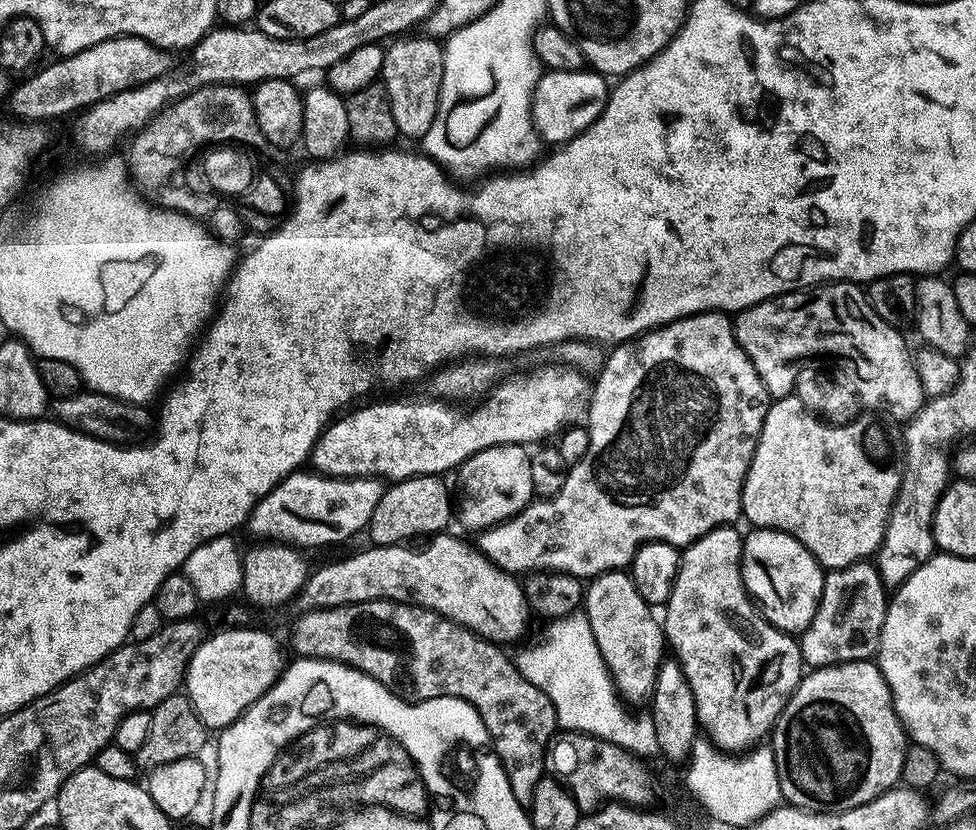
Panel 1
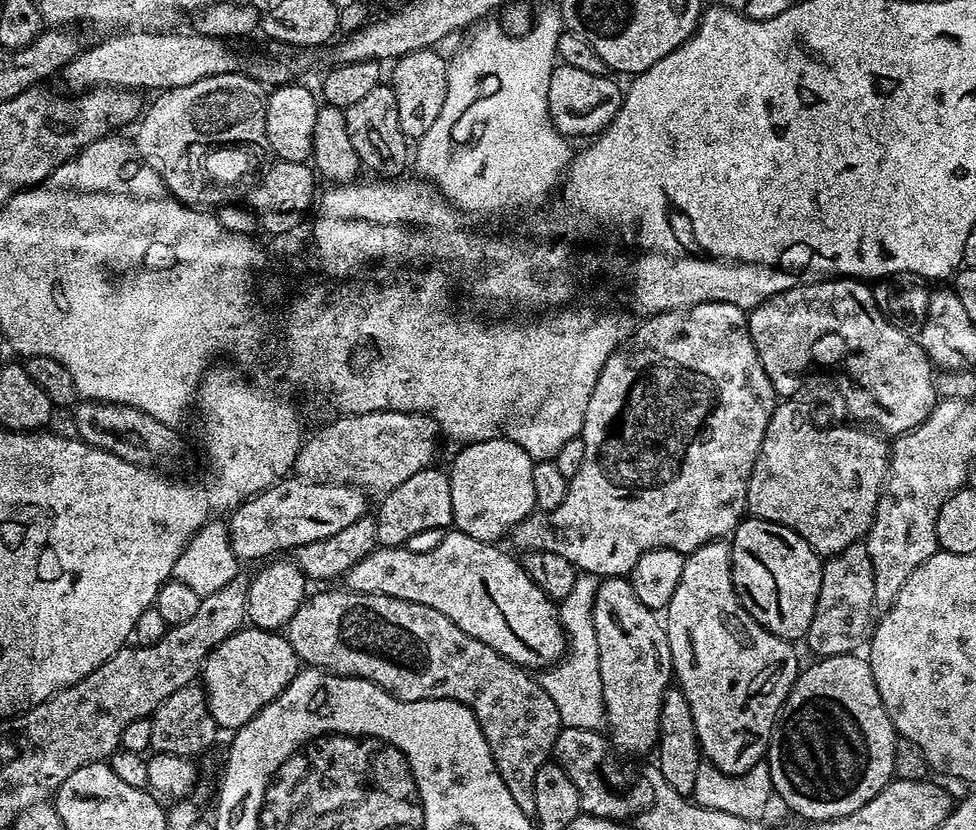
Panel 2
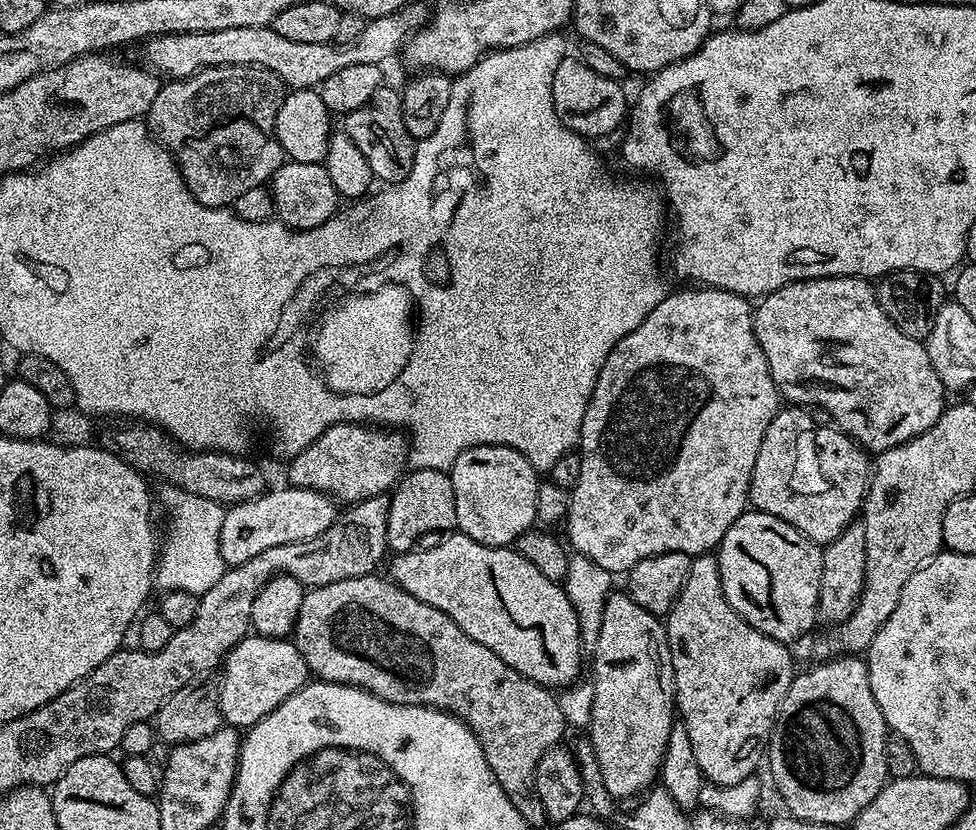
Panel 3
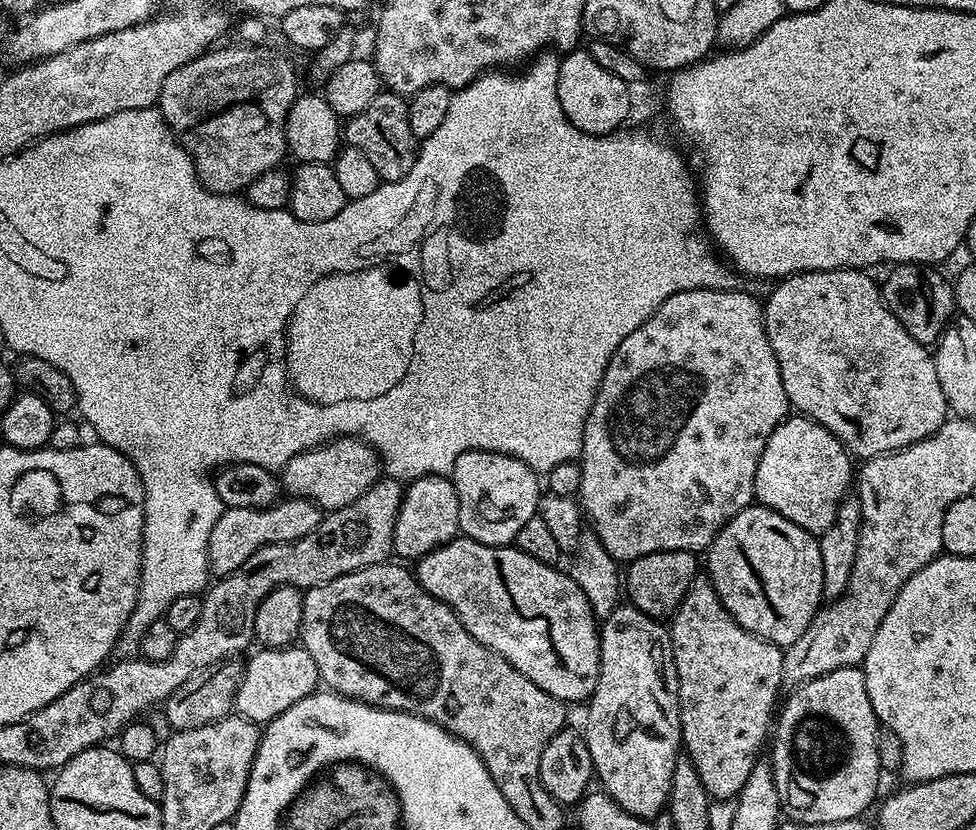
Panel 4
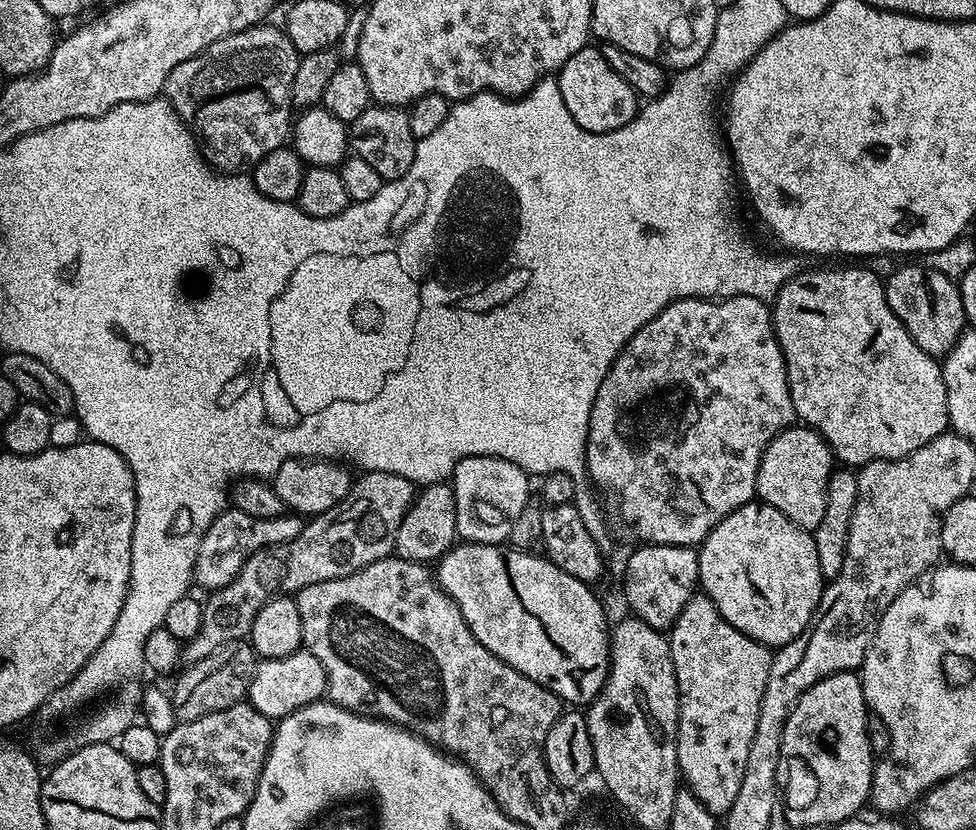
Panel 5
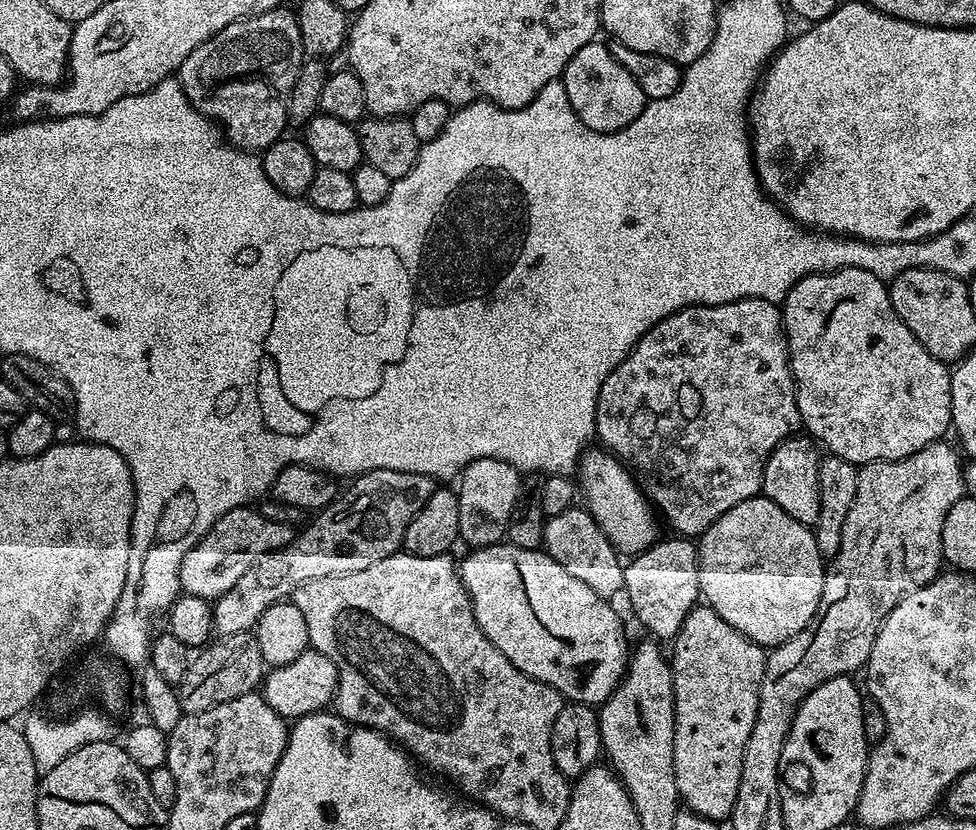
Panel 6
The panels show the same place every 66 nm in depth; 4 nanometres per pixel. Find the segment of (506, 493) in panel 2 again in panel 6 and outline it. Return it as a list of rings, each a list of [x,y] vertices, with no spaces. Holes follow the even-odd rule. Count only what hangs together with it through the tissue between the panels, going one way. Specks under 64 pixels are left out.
[[[478,458],[464,467],[458,477],[458,522],[463,543],[483,546],[499,544],[505,539],[520,500],[520,479],[521,473],[514,465],[494,458]]]

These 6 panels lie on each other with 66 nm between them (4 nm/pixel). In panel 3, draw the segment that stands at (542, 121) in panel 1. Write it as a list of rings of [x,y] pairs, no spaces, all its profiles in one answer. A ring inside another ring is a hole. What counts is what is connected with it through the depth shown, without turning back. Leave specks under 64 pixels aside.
[[[566,58],[554,70],[554,110],[560,121],[579,136],[608,136],[619,124],[621,127],[625,123],[630,108],[630,100],[624,97],[620,87],[621,81],[602,78],[602,74],[590,70],[579,58]]]

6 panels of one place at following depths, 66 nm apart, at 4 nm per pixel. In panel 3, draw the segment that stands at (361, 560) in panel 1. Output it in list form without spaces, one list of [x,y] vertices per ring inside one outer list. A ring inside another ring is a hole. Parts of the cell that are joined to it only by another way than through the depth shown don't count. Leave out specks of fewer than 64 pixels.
[[[448,534],[437,539],[433,548],[393,555],[390,579],[406,594],[414,594],[422,602],[442,610],[474,642],[494,650],[502,662],[506,662],[518,674],[530,678],[545,688],[564,690],[581,679],[579,616],[567,597],[563,583],[546,578],[526,558],[516,553],[515,547],[487,548],[474,538],[463,534]]]

